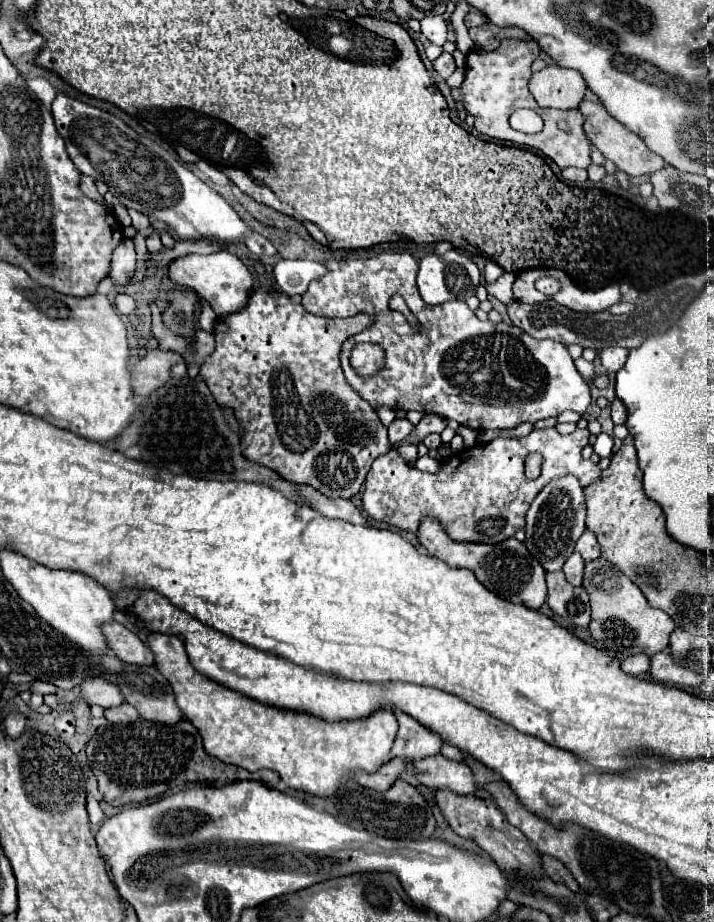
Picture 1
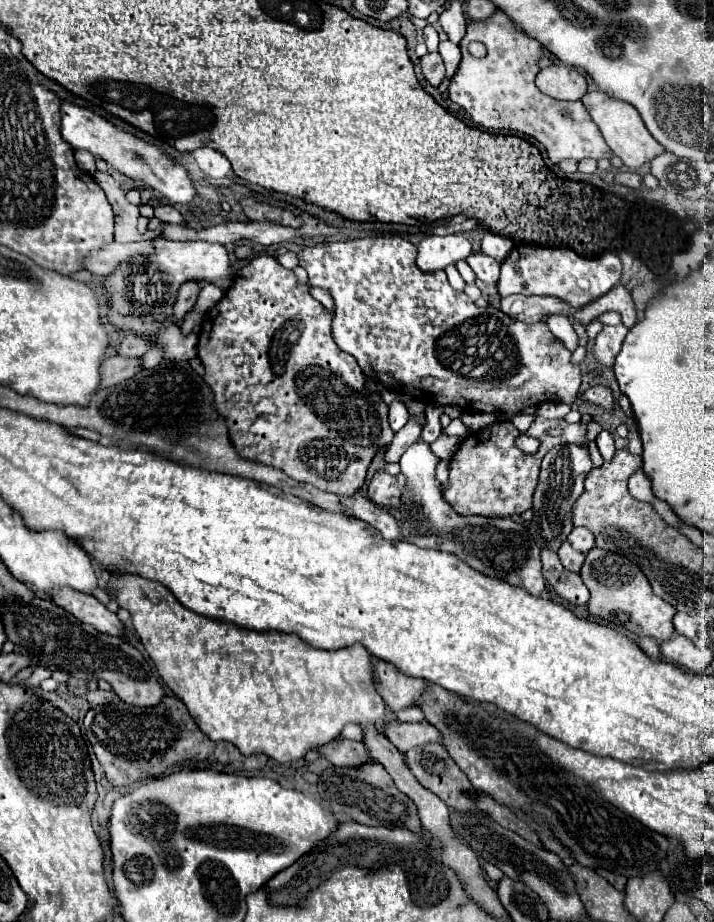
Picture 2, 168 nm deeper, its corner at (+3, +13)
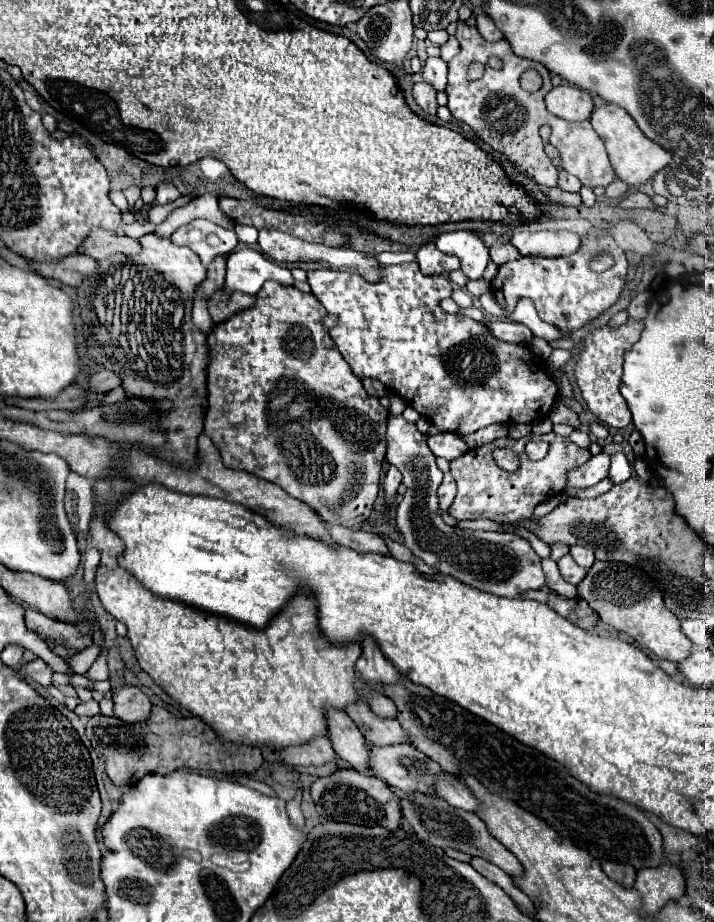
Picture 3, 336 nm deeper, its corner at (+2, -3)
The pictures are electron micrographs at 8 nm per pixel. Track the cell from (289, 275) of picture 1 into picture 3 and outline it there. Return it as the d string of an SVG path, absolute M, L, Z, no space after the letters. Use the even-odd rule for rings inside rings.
M242 248L228 256L228 274L226 274L228 292L240 290L256 294L256 288L262 288L266 280L276 280L284 286L294 284L294 278L288 268L268 260L266 256L254 252L252 248Z

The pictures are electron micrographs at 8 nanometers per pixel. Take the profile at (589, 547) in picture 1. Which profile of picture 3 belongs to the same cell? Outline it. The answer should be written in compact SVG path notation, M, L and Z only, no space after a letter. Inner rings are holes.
M570 546L570 554L584 568L590 568L594 564L594 560L596 560L594 552L590 548L586 548L586 546Z

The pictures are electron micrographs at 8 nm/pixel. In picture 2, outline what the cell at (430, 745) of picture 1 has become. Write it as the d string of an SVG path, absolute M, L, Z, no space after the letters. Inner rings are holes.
M373 660L373 662L375 662L373 678L377 680L375 688L389 706L389 710L395 714L403 708L417 706L419 698L425 692L427 682L421 678L409 678L387 662L381 660Z

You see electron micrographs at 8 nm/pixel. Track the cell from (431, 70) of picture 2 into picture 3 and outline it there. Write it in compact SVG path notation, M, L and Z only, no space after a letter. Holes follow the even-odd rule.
M426 82L414 84L412 96L414 96L416 104L418 104L424 112L436 114L436 110L438 110L438 104L436 104L436 90L430 88L430 84L426 84Z

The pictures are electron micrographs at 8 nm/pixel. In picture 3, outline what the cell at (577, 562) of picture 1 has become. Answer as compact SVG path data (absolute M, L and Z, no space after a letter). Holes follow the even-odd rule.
M566 554L564 558L558 560L558 568L560 568L560 574L564 576L564 580L568 580L570 584L578 584L586 576L586 568L578 566L570 554Z

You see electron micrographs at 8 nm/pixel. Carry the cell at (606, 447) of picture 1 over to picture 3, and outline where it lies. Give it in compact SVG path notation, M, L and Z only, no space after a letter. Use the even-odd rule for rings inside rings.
M614 454L612 456L612 464L610 464L610 480L614 484L622 484L632 476L632 468L626 460L624 454Z

